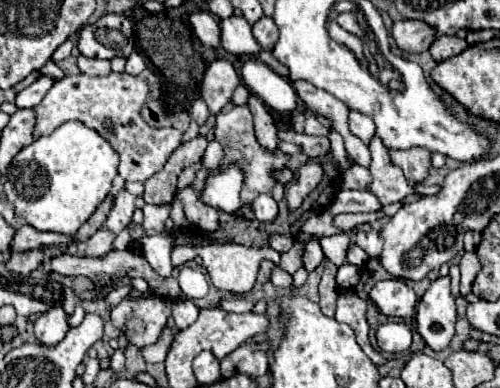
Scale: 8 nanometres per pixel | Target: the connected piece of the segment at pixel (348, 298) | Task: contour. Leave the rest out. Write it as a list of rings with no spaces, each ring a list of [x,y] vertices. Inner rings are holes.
[[[354,292],[340,294],[338,306],[336,306],[336,320],[346,322],[356,332],[356,342],[362,346],[362,350],[368,354],[368,358],[374,364],[378,364],[378,366],[386,364],[384,356],[370,346],[368,322],[366,322],[366,302],[362,298],[358,298]]]

